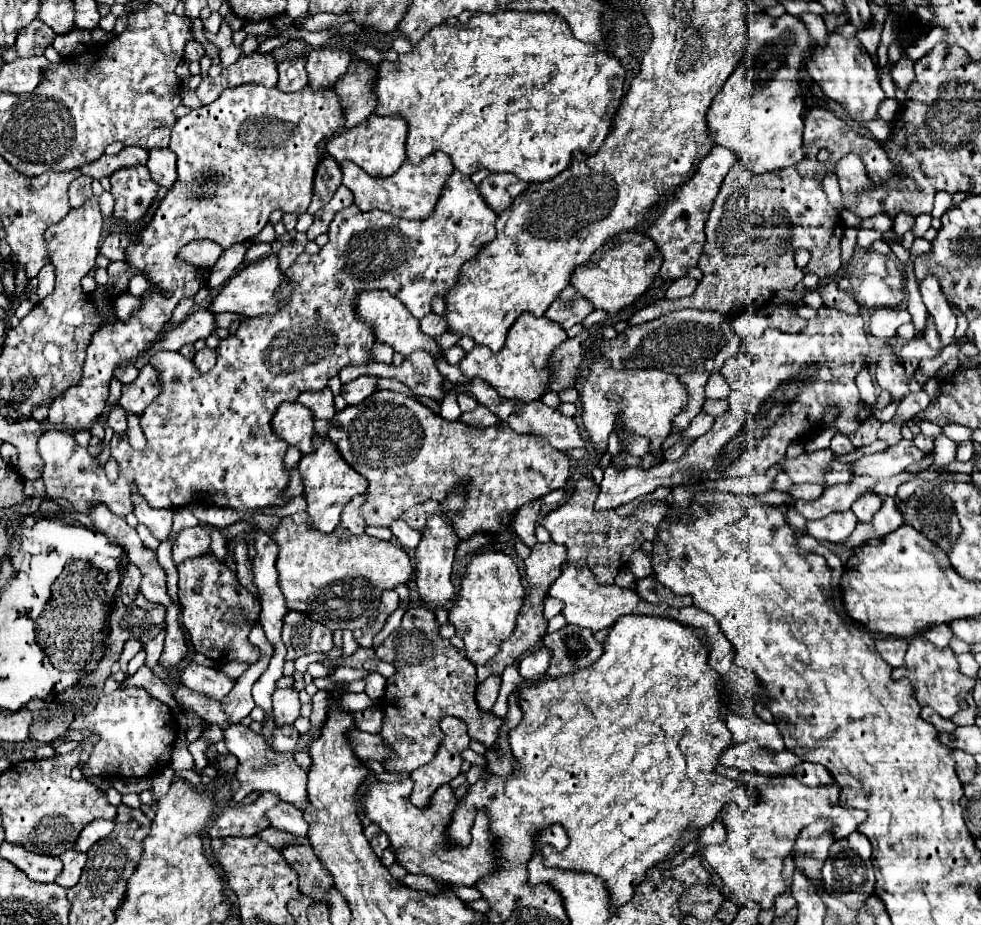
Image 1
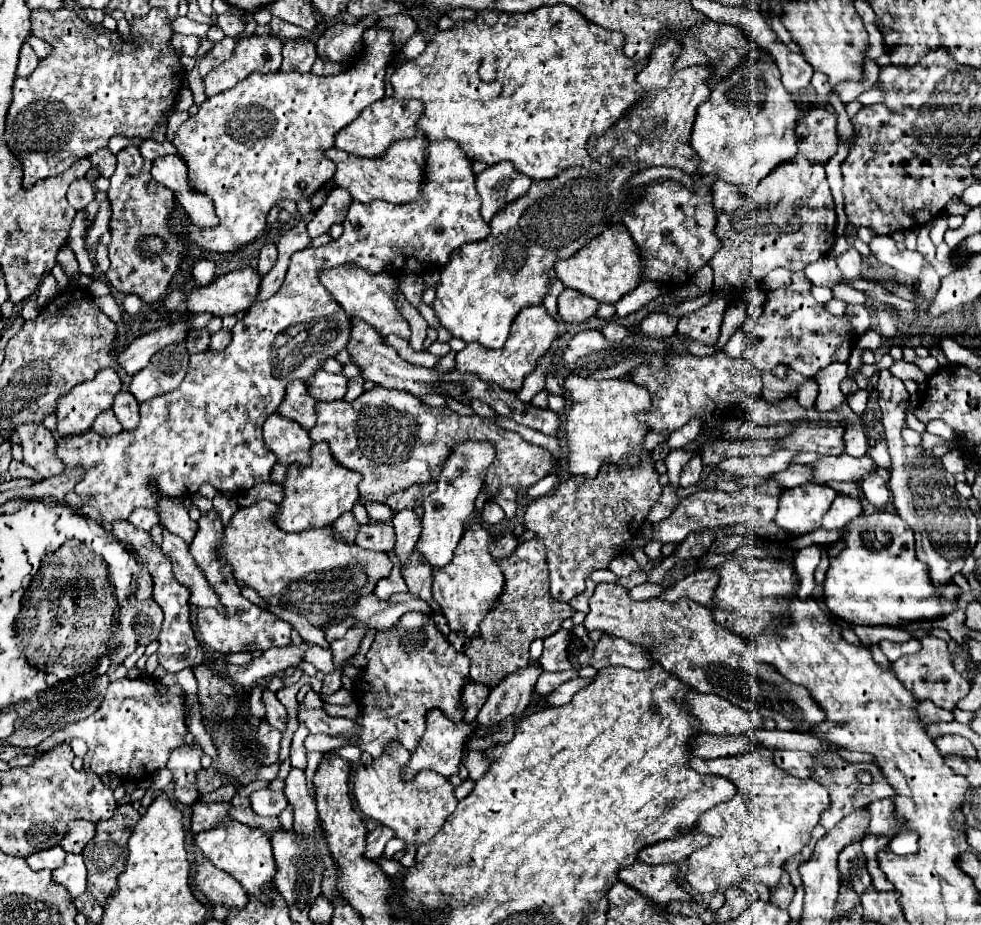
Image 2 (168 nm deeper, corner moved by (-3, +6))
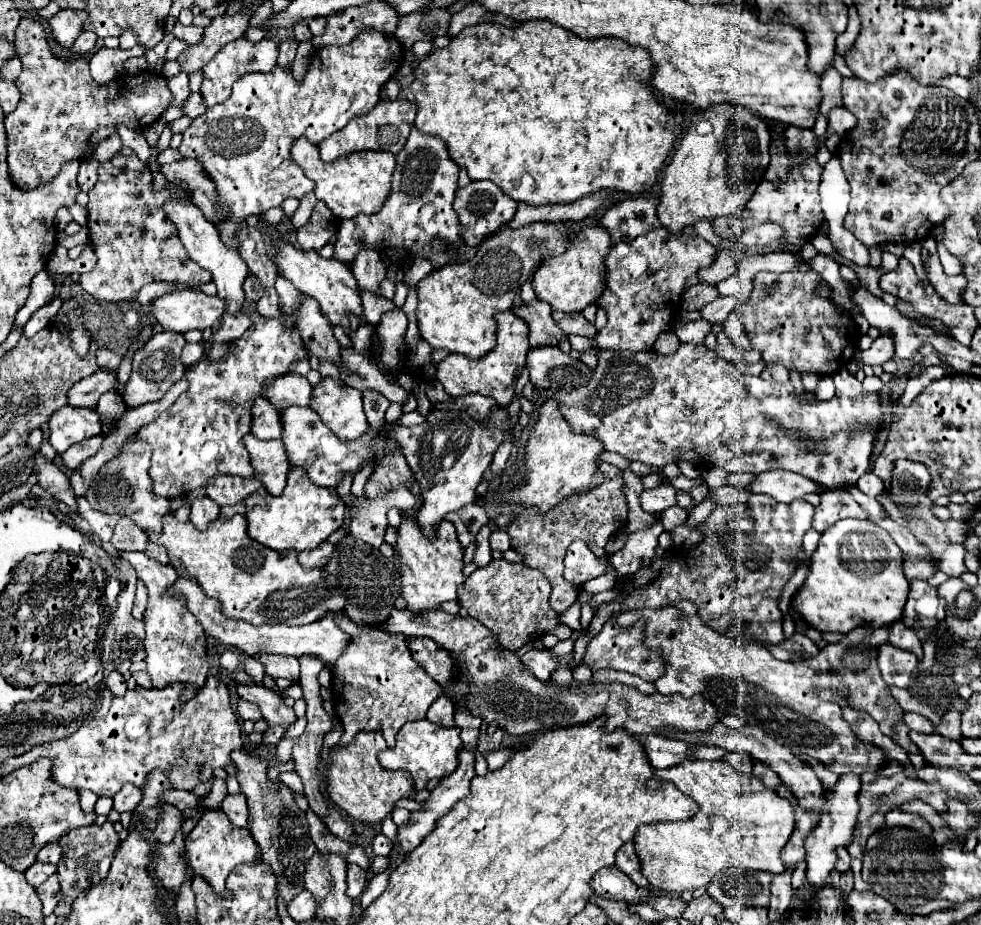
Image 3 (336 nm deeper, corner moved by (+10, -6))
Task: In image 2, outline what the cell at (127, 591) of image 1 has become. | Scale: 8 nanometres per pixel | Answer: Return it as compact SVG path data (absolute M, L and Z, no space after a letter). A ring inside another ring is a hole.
M142 562L144 567L139 575L139 581L137 581L137 593L135 593L135 599L137 601L143 601L151 595L151 589L153 589L153 581L151 581L151 575L147 569L145 562Z

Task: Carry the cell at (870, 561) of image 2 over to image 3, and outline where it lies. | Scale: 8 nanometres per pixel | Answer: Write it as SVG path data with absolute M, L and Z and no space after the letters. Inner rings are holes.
M844 519L832 525L832 529L826 529L822 533L816 551L810 557L806 581L792 597L792 607L796 613L802 615L802 619L810 627L822 633L836 631L846 635L848 631L864 623L872 623L874 627L884 627L888 623L900 621L904 611L906 591L908 591L908 583L902 573L902 551L892 541L892 537L872 521Z

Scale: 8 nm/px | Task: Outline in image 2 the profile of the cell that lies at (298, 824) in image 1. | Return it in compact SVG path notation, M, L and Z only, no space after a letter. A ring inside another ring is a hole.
M259 789L251 797L251 807L261 817L277 817L285 807L285 795L283 791L271 791L271 789Z

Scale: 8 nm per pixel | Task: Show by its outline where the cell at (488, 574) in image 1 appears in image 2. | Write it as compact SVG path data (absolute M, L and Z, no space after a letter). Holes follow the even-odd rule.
M481 525L469 527L455 549L451 563L441 569L433 569L433 599L441 605L451 631L463 631L467 639L477 637L479 623L485 619L485 613L493 609L497 597L501 597L505 589L505 575L501 573L497 559L489 553L489 543L493 541L495 537Z

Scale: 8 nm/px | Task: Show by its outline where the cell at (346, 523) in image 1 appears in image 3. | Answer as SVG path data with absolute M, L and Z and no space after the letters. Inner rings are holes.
M322 541L316 549L300 551L298 561L300 561L300 565L304 565L308 569L320 569L328 563L328 559L332 557L332 551L334 551L334 545L330 541Z

